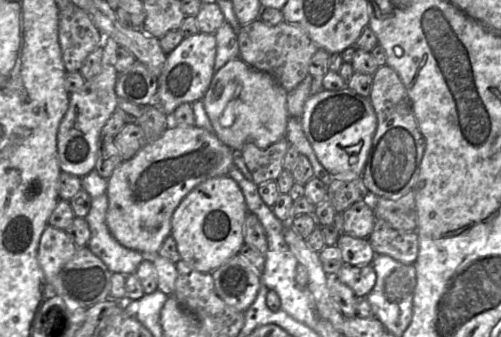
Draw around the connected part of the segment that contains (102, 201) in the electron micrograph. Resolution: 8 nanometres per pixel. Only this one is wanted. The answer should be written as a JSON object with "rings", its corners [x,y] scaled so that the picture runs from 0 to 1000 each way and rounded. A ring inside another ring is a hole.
{"rings":[[[208,573],[184,593],[170,644],[180,677],[176,736],[204,772],[224,810],[257,816],[269,810],[285,774],[285,751],[242,727],[220,691],[212,662],[216,585]]]}

